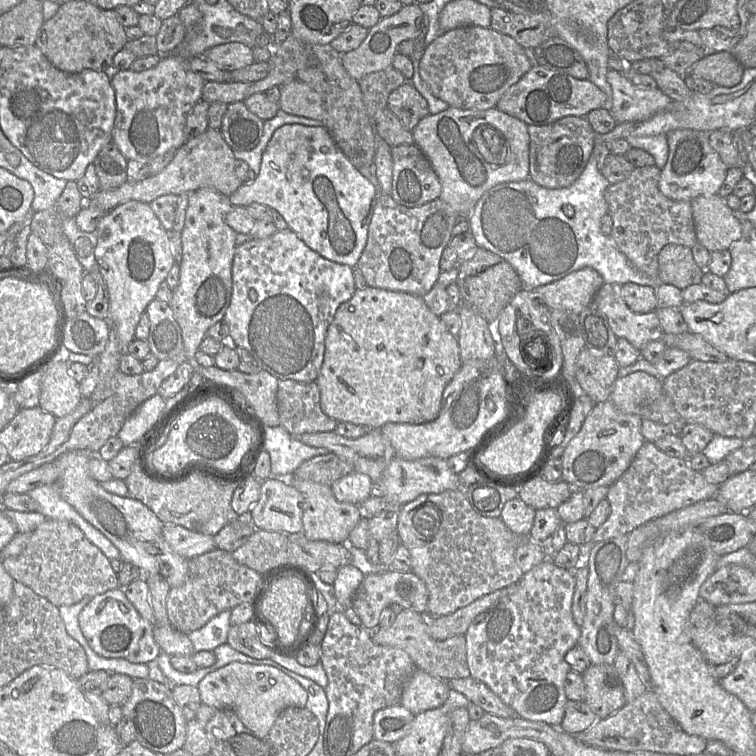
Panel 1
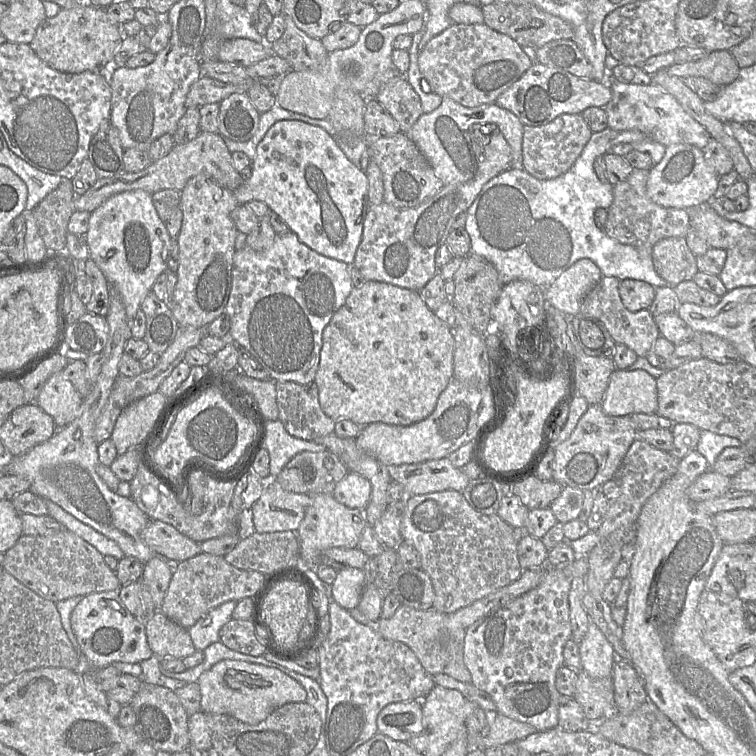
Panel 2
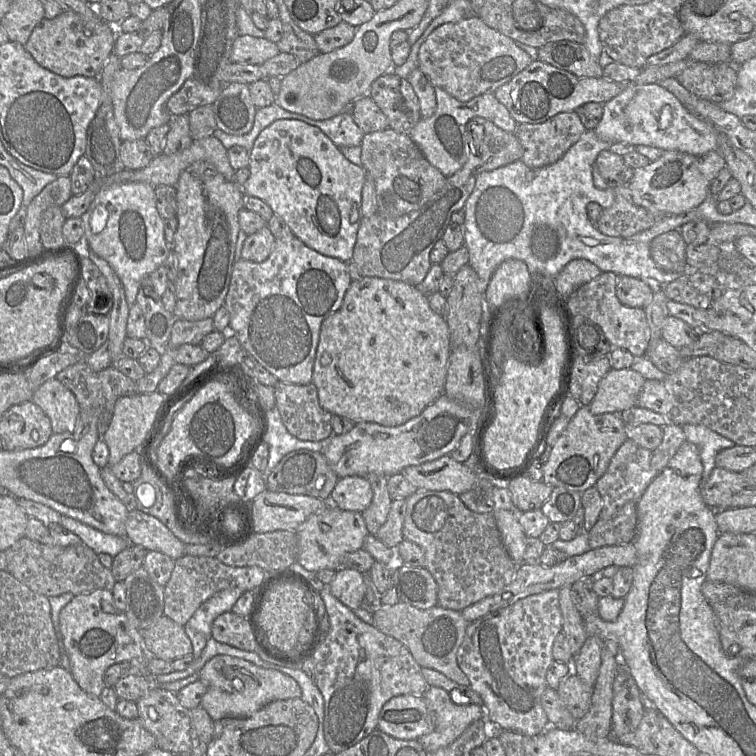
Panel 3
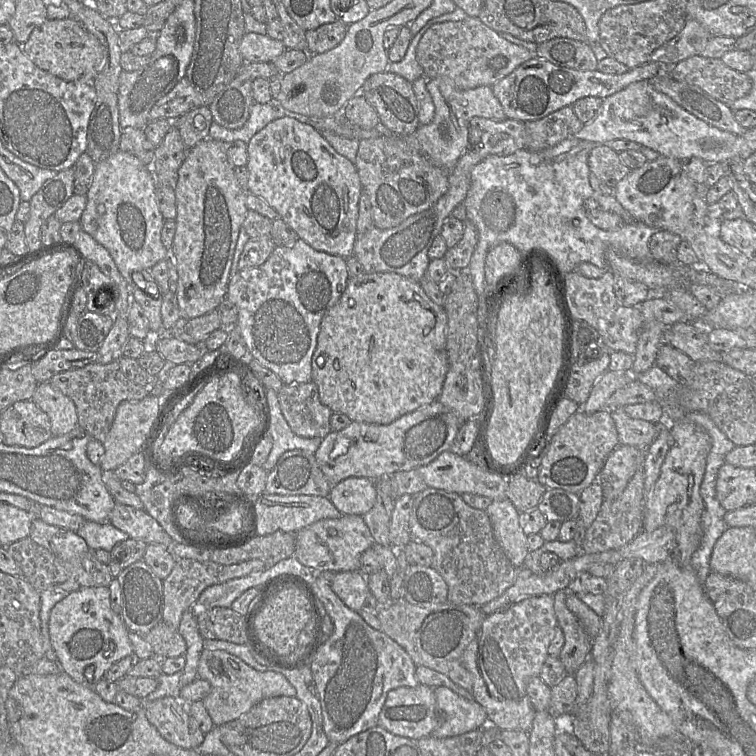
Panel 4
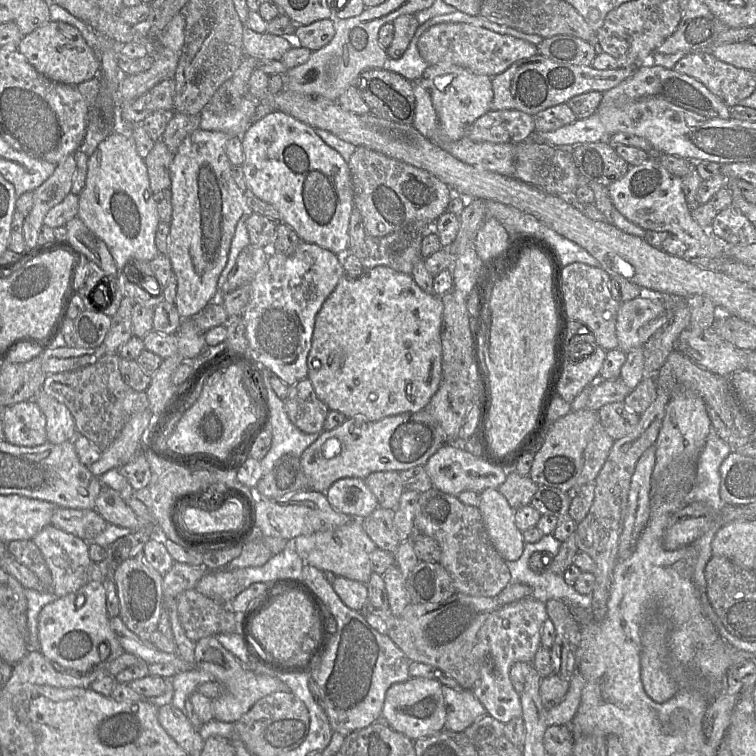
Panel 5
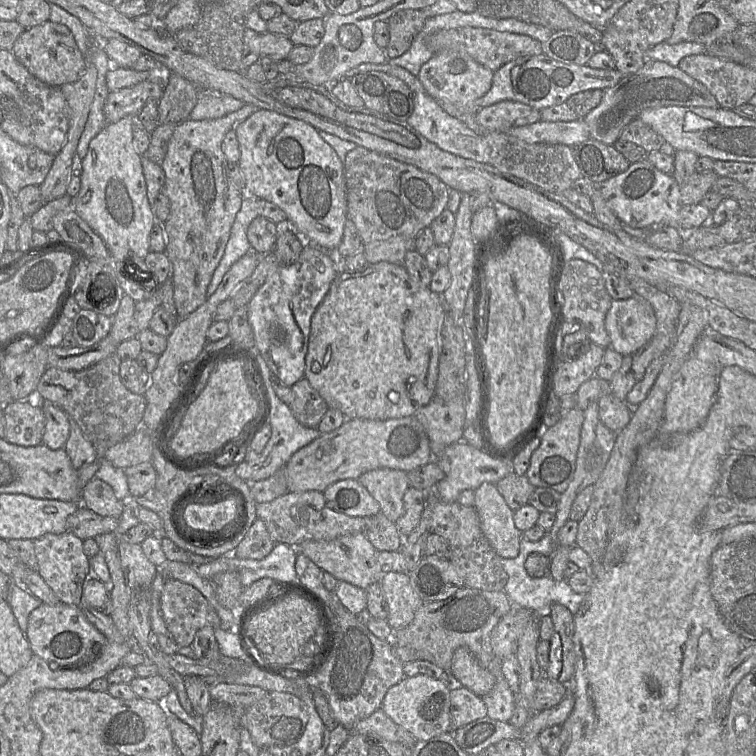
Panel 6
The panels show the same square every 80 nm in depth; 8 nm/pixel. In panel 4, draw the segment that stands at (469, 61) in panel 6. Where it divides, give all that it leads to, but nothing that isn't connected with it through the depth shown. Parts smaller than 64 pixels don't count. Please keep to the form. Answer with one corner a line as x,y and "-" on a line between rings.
447,78
427,79
427,90
435,105
435,115
431,123
420,125
414,136
421,152
434,164
451,169
468,147
468,130
470,120
483,117
494,121
505,120
506,114
490,86
479,86
472,89
460,89

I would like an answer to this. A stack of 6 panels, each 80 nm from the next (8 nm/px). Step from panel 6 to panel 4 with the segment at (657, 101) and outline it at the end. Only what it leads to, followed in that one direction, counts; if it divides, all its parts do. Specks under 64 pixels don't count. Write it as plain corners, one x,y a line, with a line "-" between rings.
660,74
648,81
650,81
657,91
666,94
686,111
705,121
711,126
731,132
733,134
743,134
747,130
736,121
734,117
734,111
732,111
728,105
713,98
699,87
675,80
669,74

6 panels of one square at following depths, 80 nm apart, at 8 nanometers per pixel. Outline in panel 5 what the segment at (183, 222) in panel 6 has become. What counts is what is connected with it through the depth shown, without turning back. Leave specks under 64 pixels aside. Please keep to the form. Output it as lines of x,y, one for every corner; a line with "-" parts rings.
198,128
182,141
170,165
172,219
167,255
177,278
175,306
182,320
198,314
217,299
220,294
218,279
226,266
236,225
244,214
254,213
246,204
246,192
239,189
231,174
232,164
226,154
229,138
223,132

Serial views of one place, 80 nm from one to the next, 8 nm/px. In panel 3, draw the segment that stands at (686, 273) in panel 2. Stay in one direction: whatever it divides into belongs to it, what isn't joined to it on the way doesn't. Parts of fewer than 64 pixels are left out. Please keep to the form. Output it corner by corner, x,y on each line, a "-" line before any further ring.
670,230
651,241
651,257
655,264
665,271
688,272
686,245
679,230

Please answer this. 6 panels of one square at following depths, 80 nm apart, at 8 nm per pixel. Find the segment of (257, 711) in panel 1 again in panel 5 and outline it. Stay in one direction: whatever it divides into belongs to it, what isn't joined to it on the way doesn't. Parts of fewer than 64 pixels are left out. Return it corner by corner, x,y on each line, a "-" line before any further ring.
215,636
201,638
195,645
196,667
210,673
224,686
224,693
212,699
213,718
220,722
235,723
260,699
275,692
290,692
278,677
255,673
226,650

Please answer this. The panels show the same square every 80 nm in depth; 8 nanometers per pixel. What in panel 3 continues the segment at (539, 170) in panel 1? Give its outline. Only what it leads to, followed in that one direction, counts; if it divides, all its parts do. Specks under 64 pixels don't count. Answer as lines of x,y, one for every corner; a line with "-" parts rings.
563,112
543,123
518,124
515,134
523,148
521,160
530,168
557,162
585,133
577,112

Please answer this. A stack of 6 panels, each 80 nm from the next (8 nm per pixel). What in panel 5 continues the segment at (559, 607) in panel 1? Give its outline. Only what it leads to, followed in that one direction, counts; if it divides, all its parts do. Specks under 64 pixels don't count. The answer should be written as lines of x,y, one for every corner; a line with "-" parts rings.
527,596
491,613
477,633
472,655
479,666
479,679
472,692
487,714
504,724
522,717
520,694
510,679
511,666
516,662
532,663
537,650
542,646
541,629
547,619
546,603

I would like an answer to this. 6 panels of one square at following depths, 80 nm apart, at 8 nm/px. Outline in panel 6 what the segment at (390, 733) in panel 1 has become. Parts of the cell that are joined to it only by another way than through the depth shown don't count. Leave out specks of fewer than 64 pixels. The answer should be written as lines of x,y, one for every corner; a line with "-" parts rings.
418,674
405,677
390,687
381,708
397,725
407,730
417,741
427,741
452,730
449,683

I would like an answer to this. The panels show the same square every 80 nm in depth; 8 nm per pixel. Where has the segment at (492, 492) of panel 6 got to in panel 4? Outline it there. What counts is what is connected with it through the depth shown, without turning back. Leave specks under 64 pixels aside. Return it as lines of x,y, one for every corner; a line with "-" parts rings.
509,498
493,500
486,509
493,534
507,558
521,568
529,553
527,535
519,524
520,512

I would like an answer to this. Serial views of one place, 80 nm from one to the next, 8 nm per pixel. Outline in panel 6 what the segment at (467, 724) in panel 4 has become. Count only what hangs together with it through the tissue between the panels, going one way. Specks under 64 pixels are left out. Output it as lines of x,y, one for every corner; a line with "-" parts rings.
464,686
450,690
450,714
452,729
463,727
487,716
482,698

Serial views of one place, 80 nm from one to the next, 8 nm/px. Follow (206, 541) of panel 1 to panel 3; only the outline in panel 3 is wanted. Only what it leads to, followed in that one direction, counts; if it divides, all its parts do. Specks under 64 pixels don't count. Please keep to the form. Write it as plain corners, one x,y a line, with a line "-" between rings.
129,509
125,523
127,538
147,551
166,554
173,560
183,557
186,545
156,517
138,509

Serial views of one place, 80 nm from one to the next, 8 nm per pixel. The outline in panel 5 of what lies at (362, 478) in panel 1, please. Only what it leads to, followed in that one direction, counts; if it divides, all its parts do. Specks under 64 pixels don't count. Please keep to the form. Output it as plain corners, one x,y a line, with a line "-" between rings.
342,478
335,481
325,492
337,511
364,519
379,506
378,500
362,478

